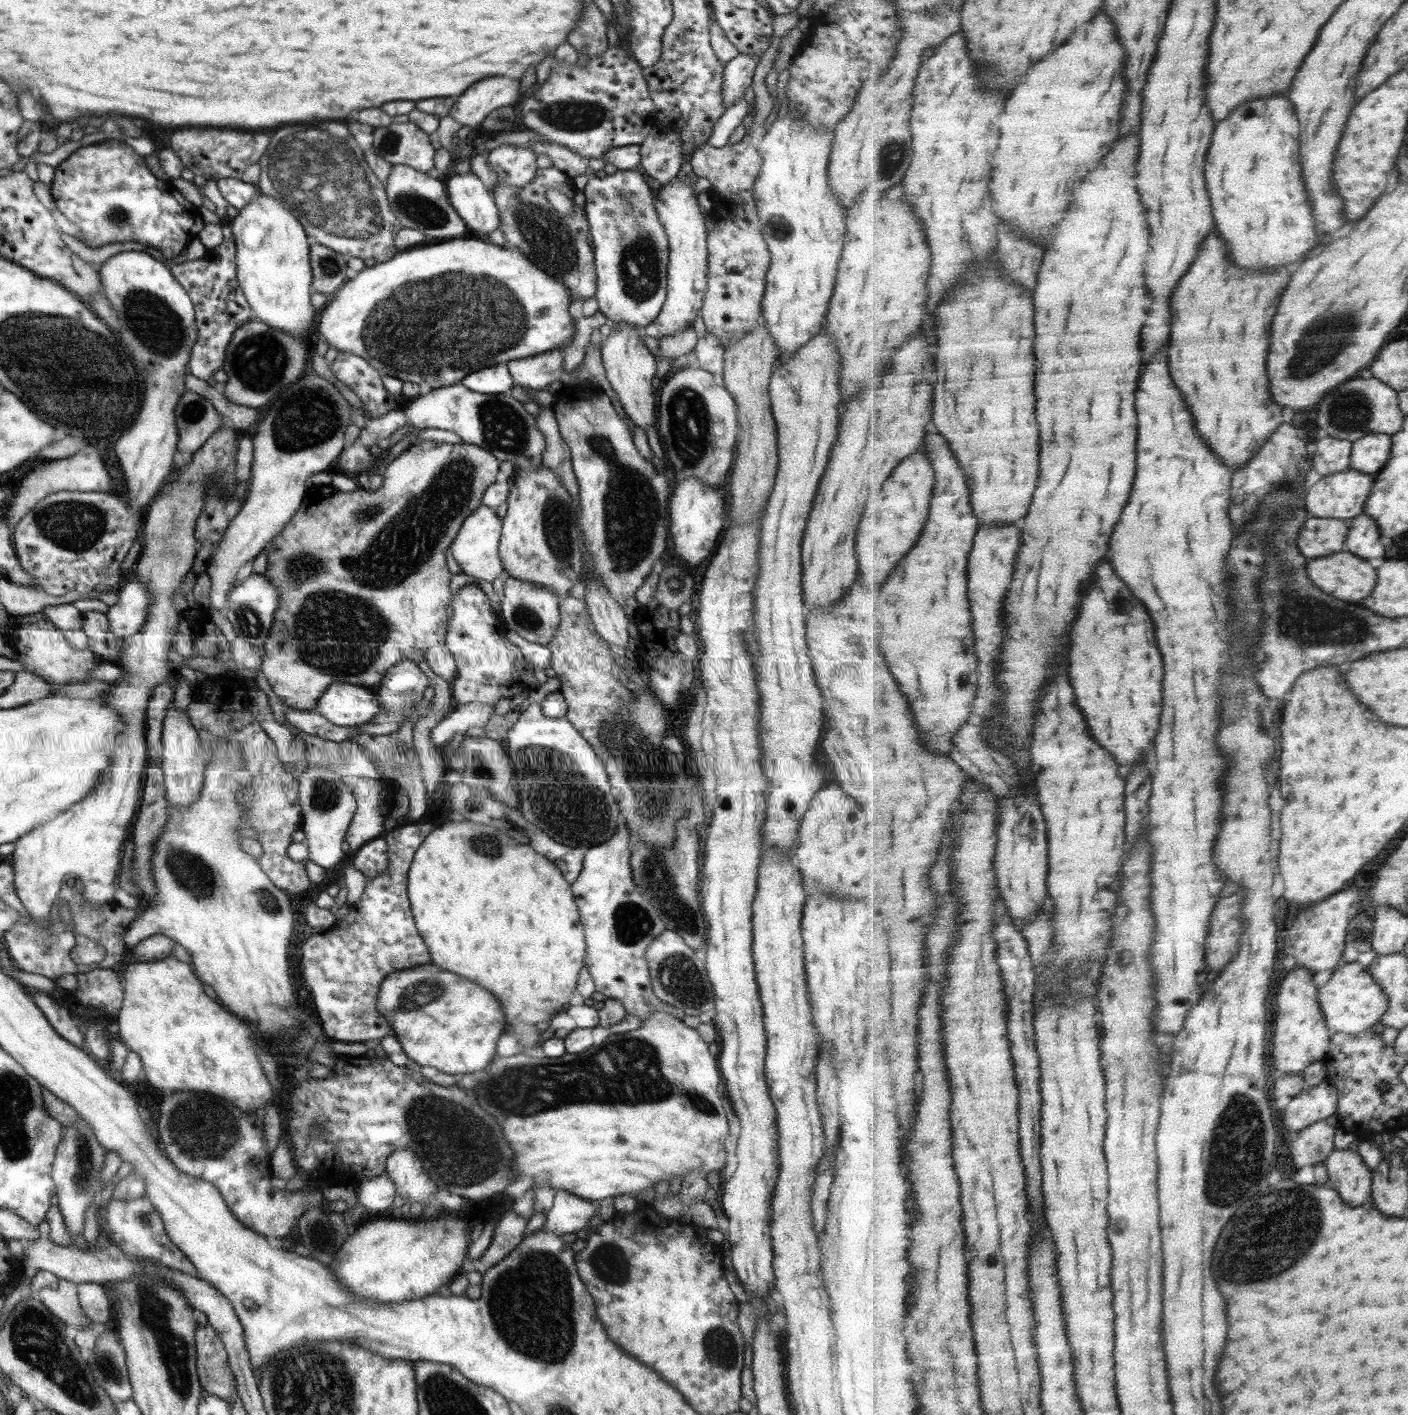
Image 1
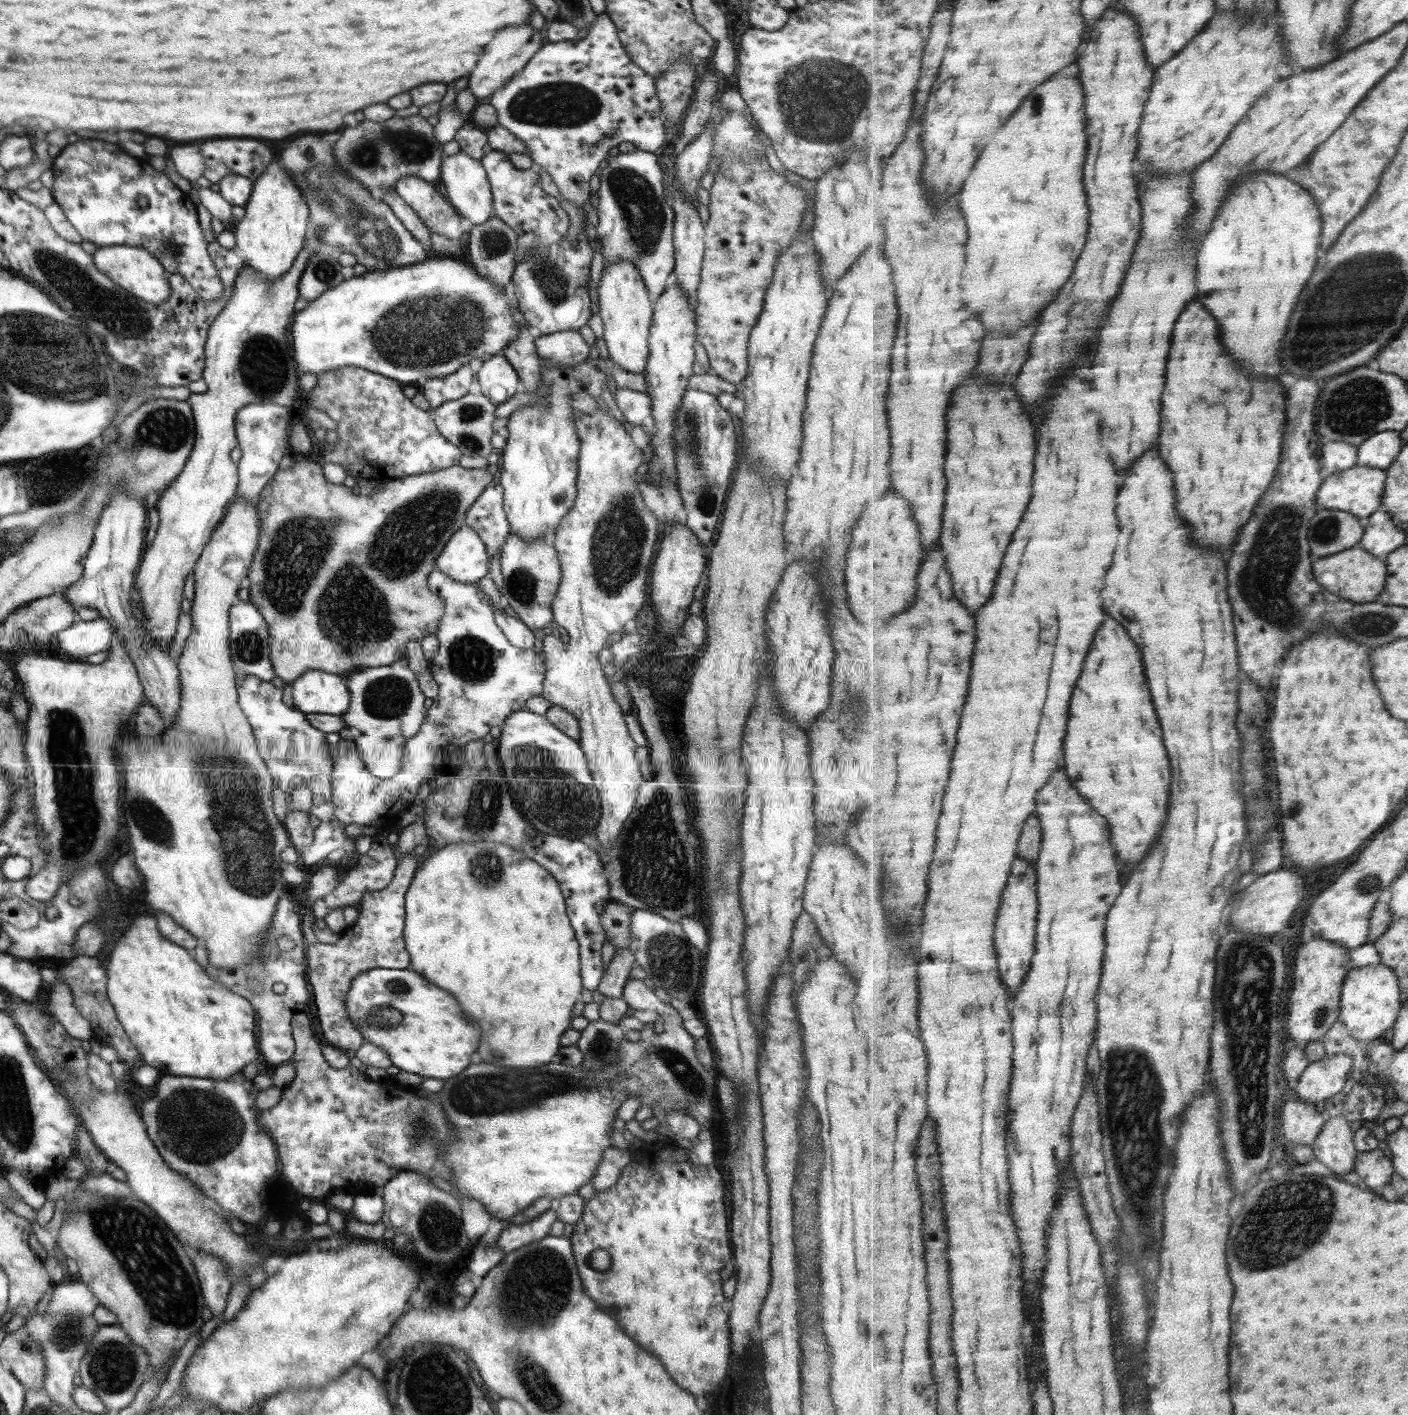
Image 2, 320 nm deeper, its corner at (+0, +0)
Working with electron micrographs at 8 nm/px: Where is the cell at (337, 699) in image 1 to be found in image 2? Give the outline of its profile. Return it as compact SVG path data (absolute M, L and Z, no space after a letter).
M323 670L304 671L295 681L285 683L284 704L304 714L344 714L350 702L345 679Z

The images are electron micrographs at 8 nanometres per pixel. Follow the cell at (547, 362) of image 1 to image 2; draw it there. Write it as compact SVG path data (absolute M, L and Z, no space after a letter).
M574 330L542 335L535 341L535 346L542 368L550 368L545 366L545 360L558 368L575 367L587 360L591 350L582 334Z

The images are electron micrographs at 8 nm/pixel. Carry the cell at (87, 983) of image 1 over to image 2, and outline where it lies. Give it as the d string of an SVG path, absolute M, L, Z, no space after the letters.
M88 956L76 957L72 962L61 965L60 972L65 976L69 989L73 994L73 1001L78 1012L89 1022L92 1032L92 1043L94 1045L104 1044L113 1048L117 1054L117 1060L123 1062L127 1071L143 1065L140 1051L133 1045L128 1038L123 1026L117 1019L112 1003L107 995L107 974L105 967L100 965L97 957Z

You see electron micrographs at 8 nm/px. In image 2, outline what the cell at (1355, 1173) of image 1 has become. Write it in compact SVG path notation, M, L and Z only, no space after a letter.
M1343 1116L1331 1118L1313 1144L1318 1160L1338 1174L1355 1170L1359 1157L1359 1147L1355 1141L1356 1127Z

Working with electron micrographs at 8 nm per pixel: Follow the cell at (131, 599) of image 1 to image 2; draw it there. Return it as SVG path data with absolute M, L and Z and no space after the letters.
M103 618L91 621L76 620L58 634L58 646L64 654L77 660L109 650L115 638L114 629Z

